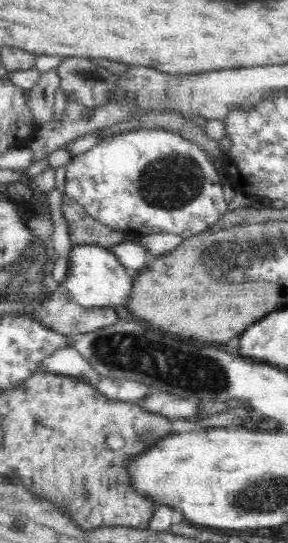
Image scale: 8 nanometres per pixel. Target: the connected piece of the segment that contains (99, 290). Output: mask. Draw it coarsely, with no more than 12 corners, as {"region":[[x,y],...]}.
{"region":[[73,246],[62,286],[85,308],[124,305],[134,281],[109,248]]}

